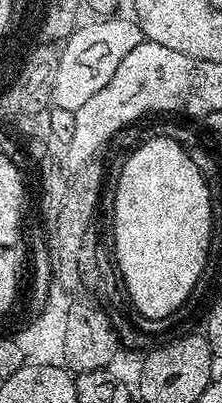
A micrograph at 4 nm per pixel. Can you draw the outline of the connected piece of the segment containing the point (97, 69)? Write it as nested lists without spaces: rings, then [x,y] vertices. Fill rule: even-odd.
[[[103,17],[98,21],[91,21],[95,23],[87,23],[84,25],[76,26],[75,30],[62,44],[59,52],[59,64],[57,65],[57,77],[53,81],[53,93],[52,104],[61,109],[69,109],[70,111],[76,111],[81,109],[81,105],[85,105],[85,101],[89,101],[89,97],[93,97],[93,93],[98,93],[101,89],[105,89],[105,85],[109,85],[109,77],[113,77],[113,73],[117,73],[117,65],[121,65],[121,61],[125,61],[125,57],[128,53],[133,53],[133,49],[137,49],[139,43],[144,42],[143,30],[139,27],[139,24],[135,22],[134,18],[127,17],[127,19],[119,19],[120,17]]]

